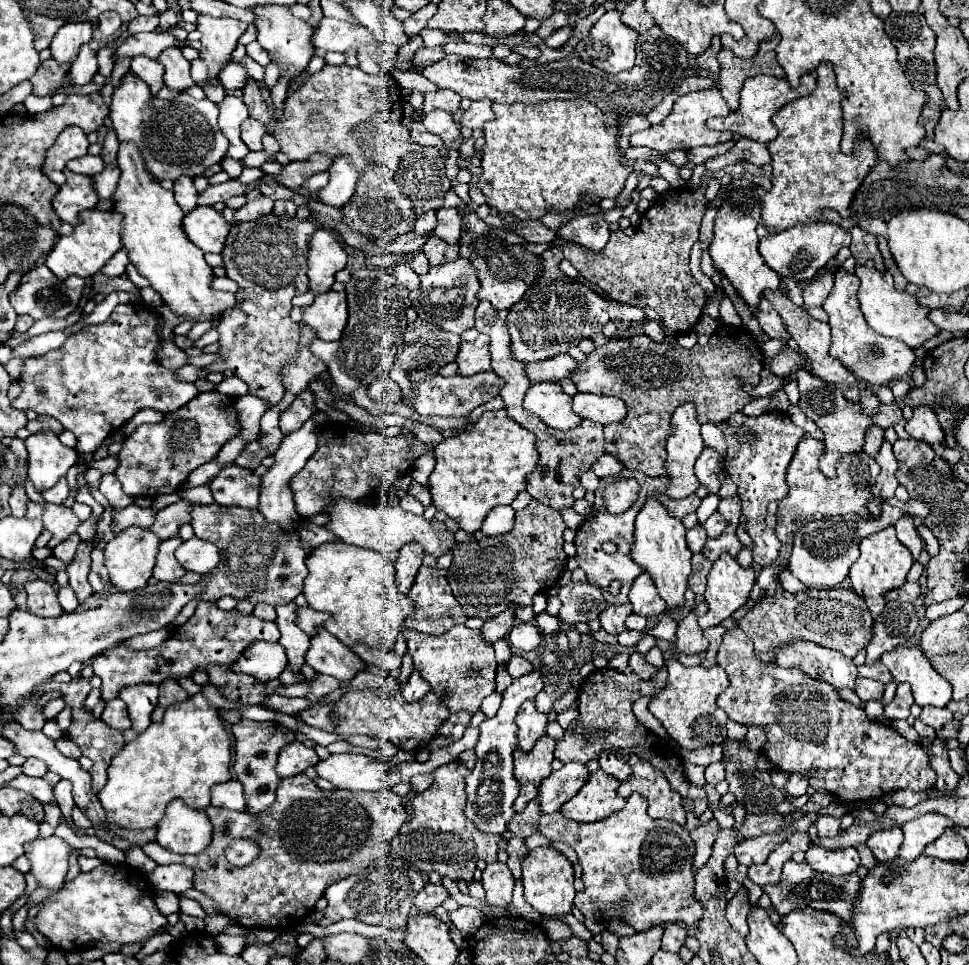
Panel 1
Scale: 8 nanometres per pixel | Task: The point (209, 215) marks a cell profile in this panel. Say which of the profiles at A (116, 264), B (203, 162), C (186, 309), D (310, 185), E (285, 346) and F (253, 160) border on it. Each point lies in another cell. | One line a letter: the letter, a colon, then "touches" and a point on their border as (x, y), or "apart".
A: apart
B: apart
C: touches (188, 236)
D: apart
E: touches (227, 238)
F: apart

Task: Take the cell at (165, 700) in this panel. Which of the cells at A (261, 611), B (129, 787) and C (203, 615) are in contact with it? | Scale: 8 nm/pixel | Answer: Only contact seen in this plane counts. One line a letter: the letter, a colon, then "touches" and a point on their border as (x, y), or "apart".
A: apart
B: touches (167, 707)
C: touches (167, 679)

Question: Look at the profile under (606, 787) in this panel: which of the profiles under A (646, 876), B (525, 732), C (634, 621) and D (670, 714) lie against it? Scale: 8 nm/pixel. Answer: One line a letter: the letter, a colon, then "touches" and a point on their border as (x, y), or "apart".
A: touches (592, 821)
B: apart
C: apart
D: apart

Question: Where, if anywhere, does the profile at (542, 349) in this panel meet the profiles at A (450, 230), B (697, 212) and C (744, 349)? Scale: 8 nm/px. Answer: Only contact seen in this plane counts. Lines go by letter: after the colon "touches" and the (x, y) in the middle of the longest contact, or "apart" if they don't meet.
A: apart
B: touches (625, 302)
C: touches (545, 359)

